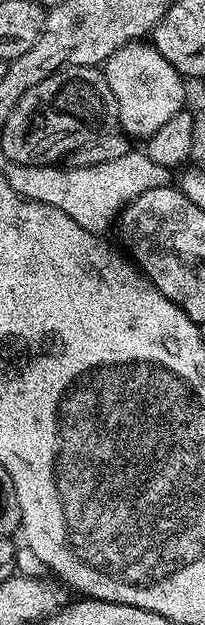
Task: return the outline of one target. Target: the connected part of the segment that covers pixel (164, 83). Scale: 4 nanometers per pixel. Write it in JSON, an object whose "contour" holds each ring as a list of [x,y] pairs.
{"contour":[[[142,39],[129,41],[104,62],[104,72],[108,87],[112,87],[112,95],[116,95],[118,125],[123,134],[140,135],[145,139],[164,127],[162,93],[170,93],[170,85],[178,85],[184,78],[168,59],[164,59],[164,55],[160,55],[154,44]]]}

